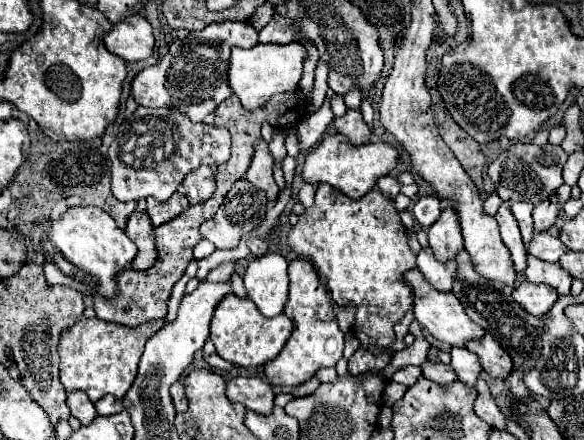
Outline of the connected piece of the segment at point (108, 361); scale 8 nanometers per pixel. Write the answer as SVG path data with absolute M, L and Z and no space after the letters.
M81 318L75 326L67 328L61 334L61 342L59 342L61 384L65 386L67 392L71 390L87 392L91 402L97 402L107 394L113 394L115 398L123 398L137 376L137 364L145 342L163 326L165 320L149 320L135 328L127 328L99 318L91 318L91 320Z

